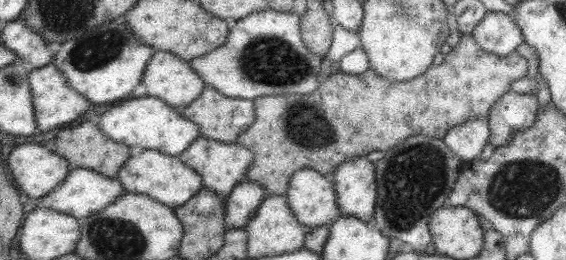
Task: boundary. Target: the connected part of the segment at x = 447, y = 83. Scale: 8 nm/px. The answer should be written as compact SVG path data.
M461 34L458 44L444 55L440 66L431 64L423 74L408 81L387 80L371 68L361 74L338 70L324 78L312 93L283 93L254 98L254 122L236 136L236 143L253 153L253 160L245 171L245 180L259 183L267 195L281 196L286 194L289 177L295 169L312 168L332 178L331 174L340 162L365 156L372 150L386 151L408 136L425 135L441 139L453 126L475 119L487 120L491 105L509 90L513 80L524 77L526 72L527 60L514 51L499 57L479 49L470 34Z

